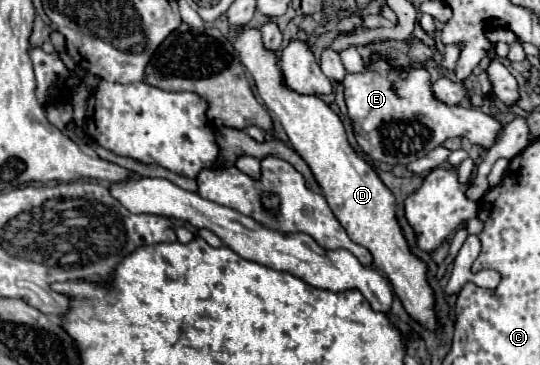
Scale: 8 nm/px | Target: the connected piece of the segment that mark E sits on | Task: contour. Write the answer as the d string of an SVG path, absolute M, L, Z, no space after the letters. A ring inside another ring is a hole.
M374 57L372 65L366 67L364 73L348 73L342 81L344 85L344 95L346 95L346 105L348 105L348 115L352 119L352 129L354 137L360 145L360 149L374 161L388 163L388 165L408 165L410 161L416 161L418 157L424 157L430 153L434 147L438 147L442 141L448 137L466 137L470 139L472 145L478 145L482 149L490 149L502 131L502 123L498 123L494 117L482 113L480 109L470 109L470 107L448 107L442 105L440 101L434 101L432 95L432 83L430 75L426 69L414 69L414 71L398 71L392 69L388 59L384 57Z

